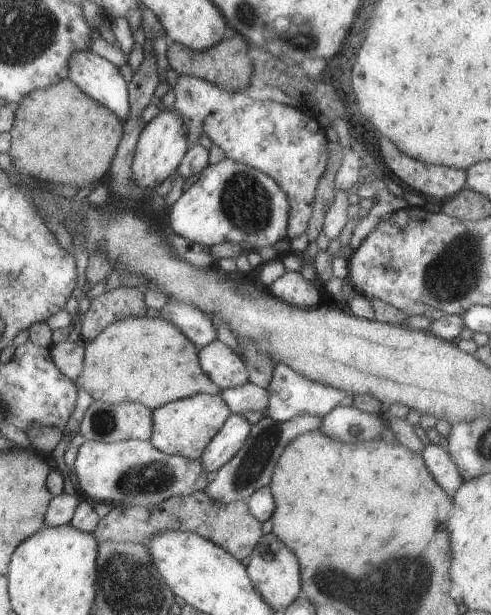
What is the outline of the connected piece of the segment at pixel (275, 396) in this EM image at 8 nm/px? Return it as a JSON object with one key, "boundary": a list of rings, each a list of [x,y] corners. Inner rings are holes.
{"boundary":[[[285,364],[275,365],[271,383],[266,390],[269,403],[265,415],[278,422],[289,421],[299,414],[311,414],[323,418],[337,406],[351,406],[356,396],[354,393],[311,381]]]}

